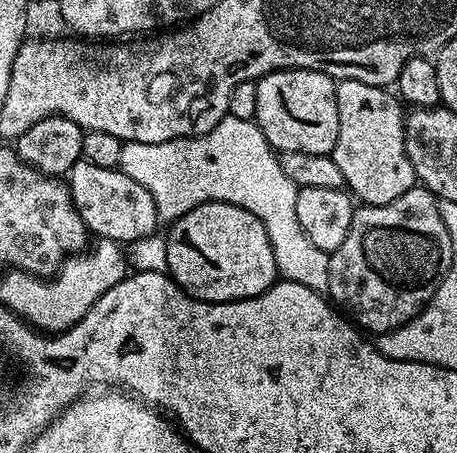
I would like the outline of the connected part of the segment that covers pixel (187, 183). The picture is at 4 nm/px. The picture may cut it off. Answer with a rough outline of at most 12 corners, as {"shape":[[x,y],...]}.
{"shape":[[255,120],[125,141],[120,168],[171,223],[203,201],[258,215],[277,274],[328,290],[296,184]]}

